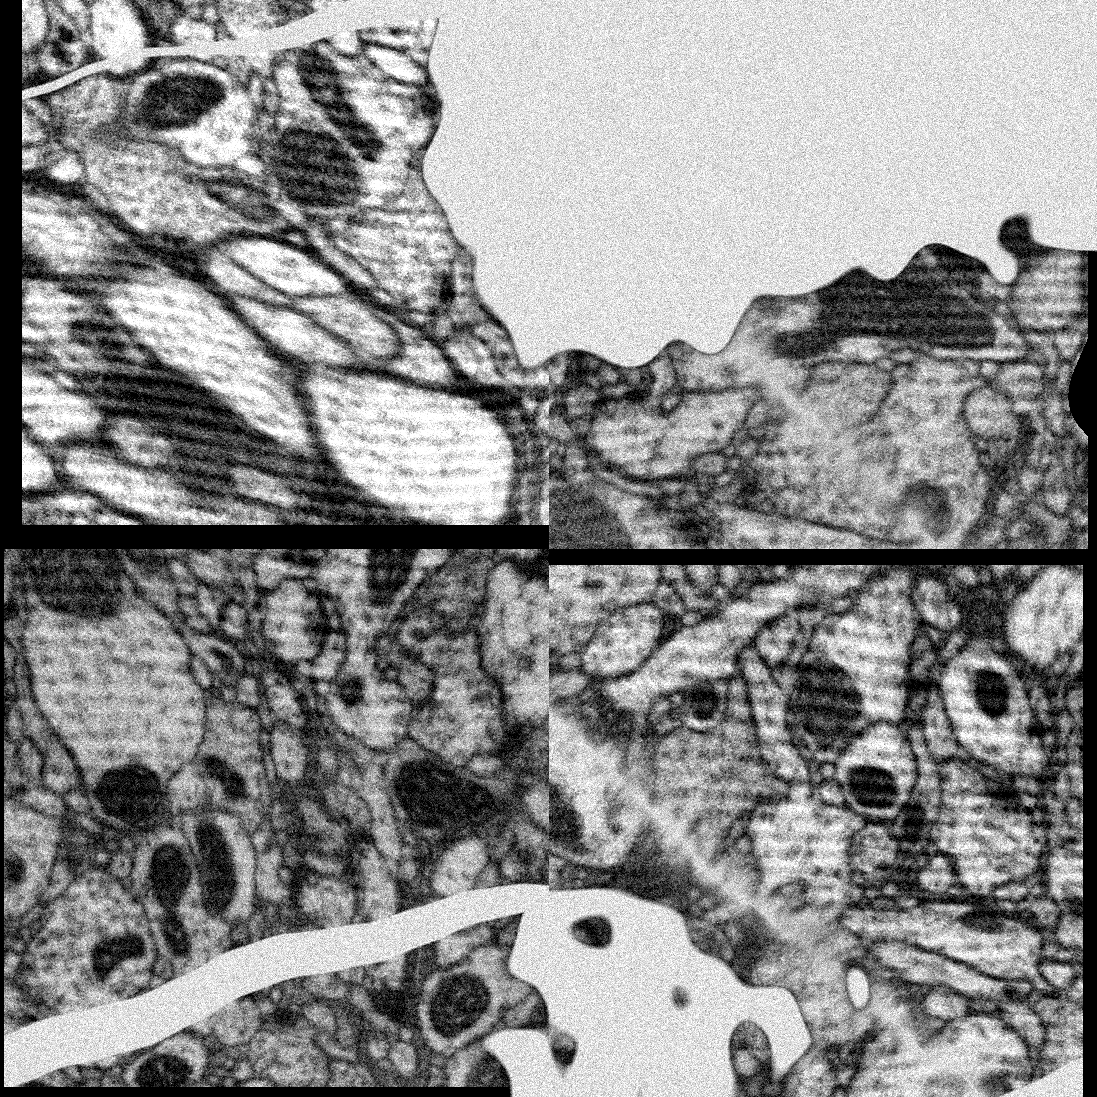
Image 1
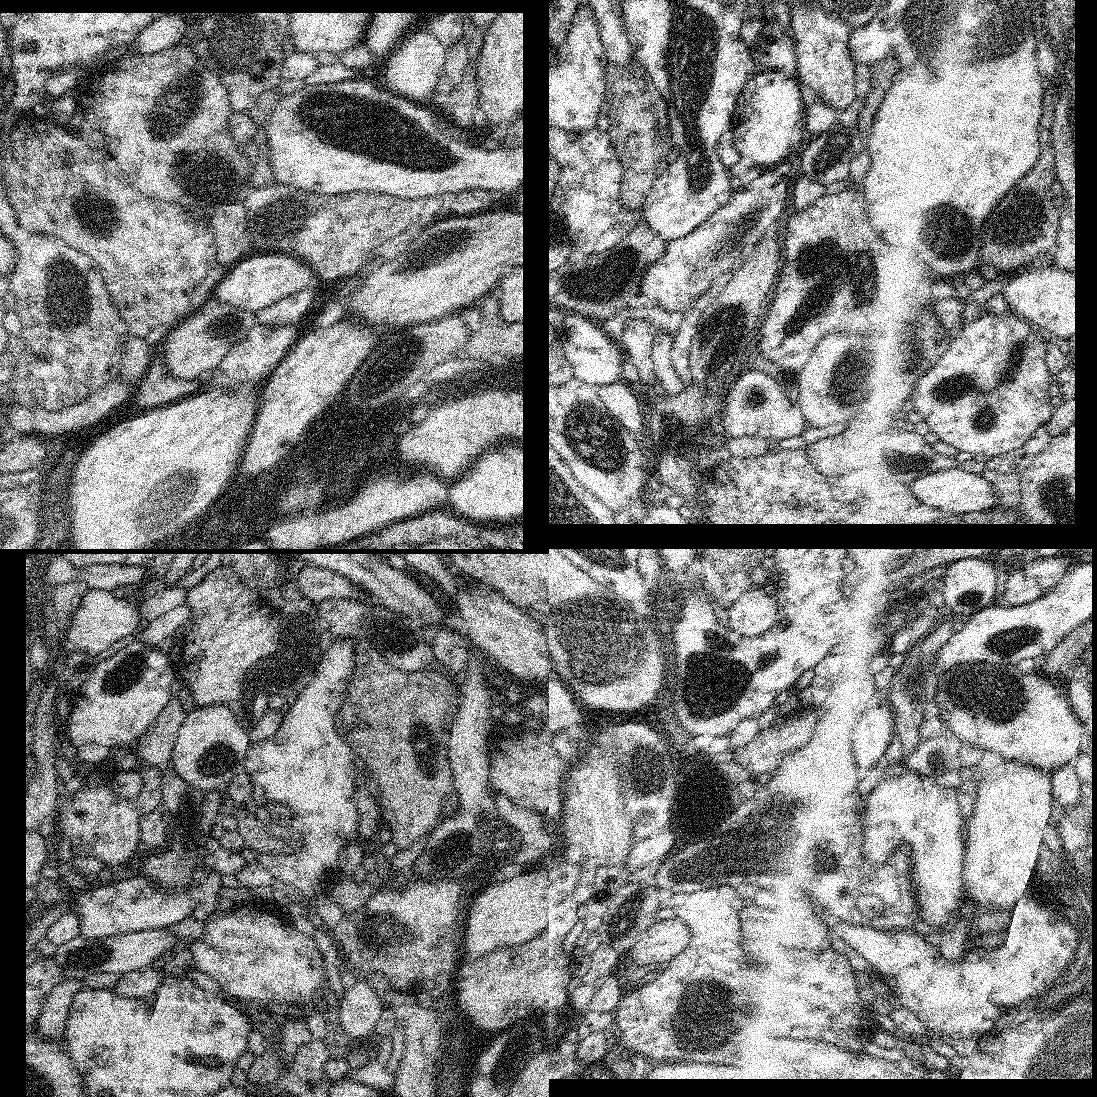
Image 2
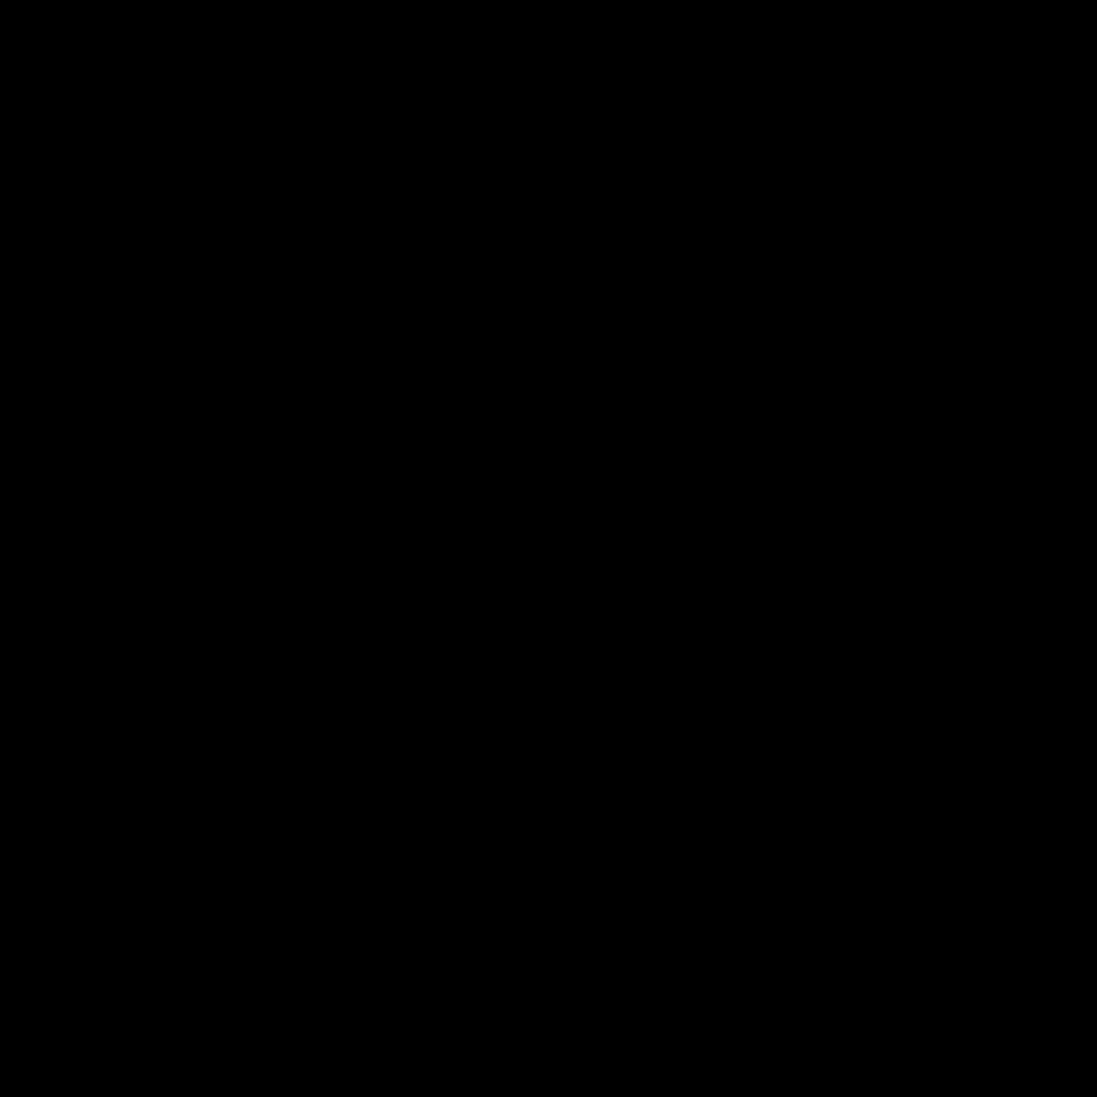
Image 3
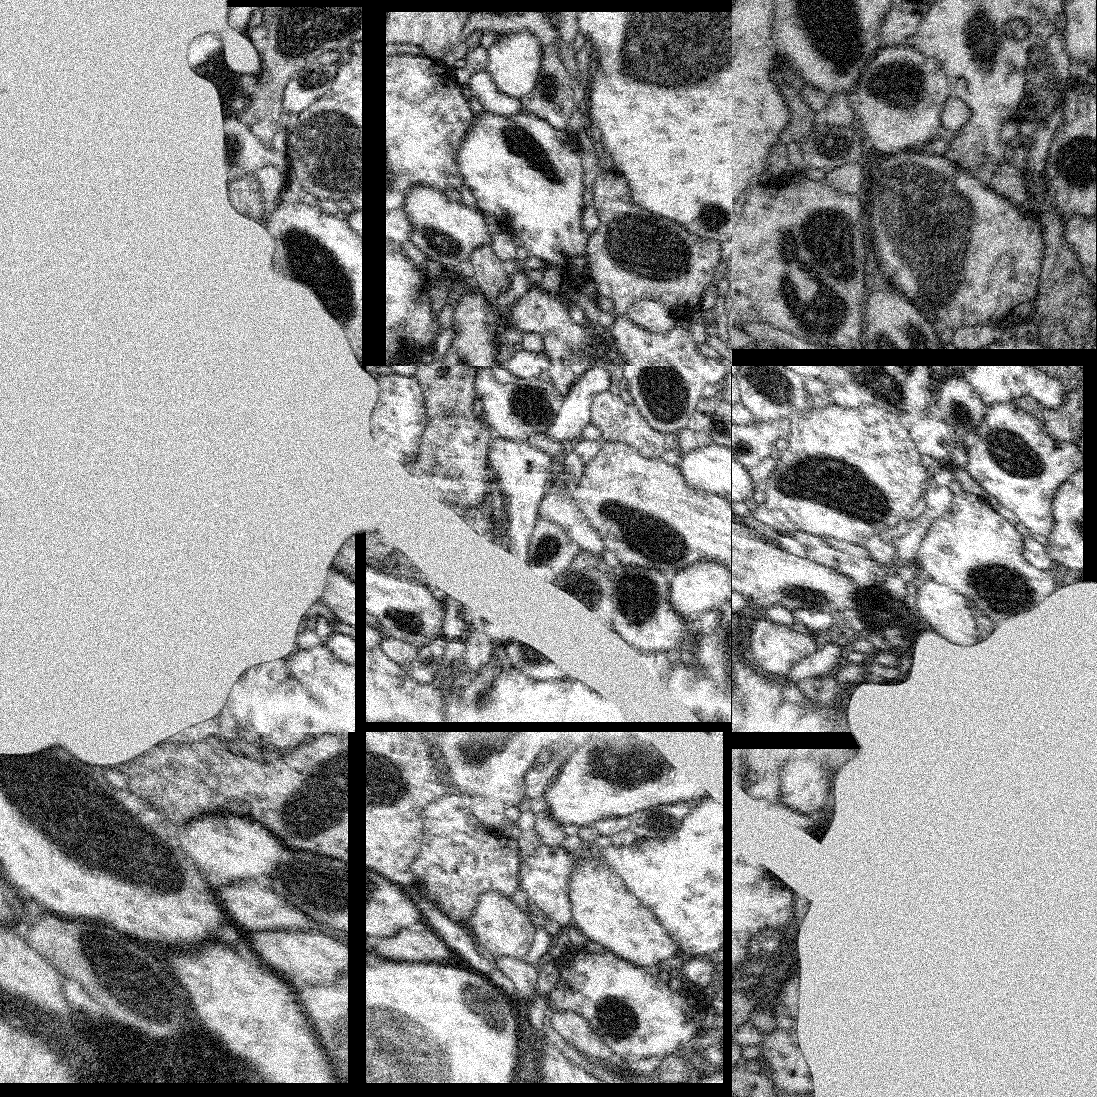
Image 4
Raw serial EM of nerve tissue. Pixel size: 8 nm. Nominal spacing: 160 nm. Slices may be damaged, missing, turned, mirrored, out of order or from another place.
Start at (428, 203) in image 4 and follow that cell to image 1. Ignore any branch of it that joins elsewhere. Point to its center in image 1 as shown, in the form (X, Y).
(875, 772)

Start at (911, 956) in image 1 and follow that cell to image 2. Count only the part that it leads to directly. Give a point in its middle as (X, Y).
(81, 956)

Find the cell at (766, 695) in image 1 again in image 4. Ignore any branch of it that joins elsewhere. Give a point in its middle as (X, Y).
(331, 299)

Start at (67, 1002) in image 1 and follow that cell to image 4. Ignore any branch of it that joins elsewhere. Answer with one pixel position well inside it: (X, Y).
(664, 370)

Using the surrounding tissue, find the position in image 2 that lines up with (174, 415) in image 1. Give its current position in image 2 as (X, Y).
(355, 416)

